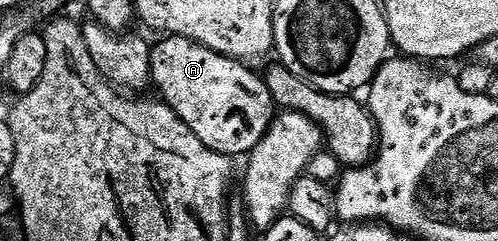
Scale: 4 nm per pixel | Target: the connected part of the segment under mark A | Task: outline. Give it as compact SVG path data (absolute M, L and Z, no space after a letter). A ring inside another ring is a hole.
M166 36L163 42L154 42L150 51L150 80L153 89L158 89L161 101L176 112L176 116L200 139L205 147L214 152L220 152L229 158L240 158L249 155L256 144L267 134L275 116L276 107L274 97L268 88L265 79L252 72L251 67L238 62L234 58L224 57L209 49L199 46L197 42L187 38Z

